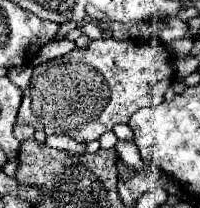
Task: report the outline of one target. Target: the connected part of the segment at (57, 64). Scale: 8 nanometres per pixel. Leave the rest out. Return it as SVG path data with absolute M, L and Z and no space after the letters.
M101 38L91 40L87 48L75 48L61 58L47 60L33 68L31 82L23 90L23 102L17 114L19 124L29 124L35 130L43 130L47 136L67 134L77 142L99 140L103 132L111 130L115 124L127 124L129 118L145 106L155 106L163 100L163 94L171 86L173 66L171 50L157 42L133 42L133 40L115 40Z

